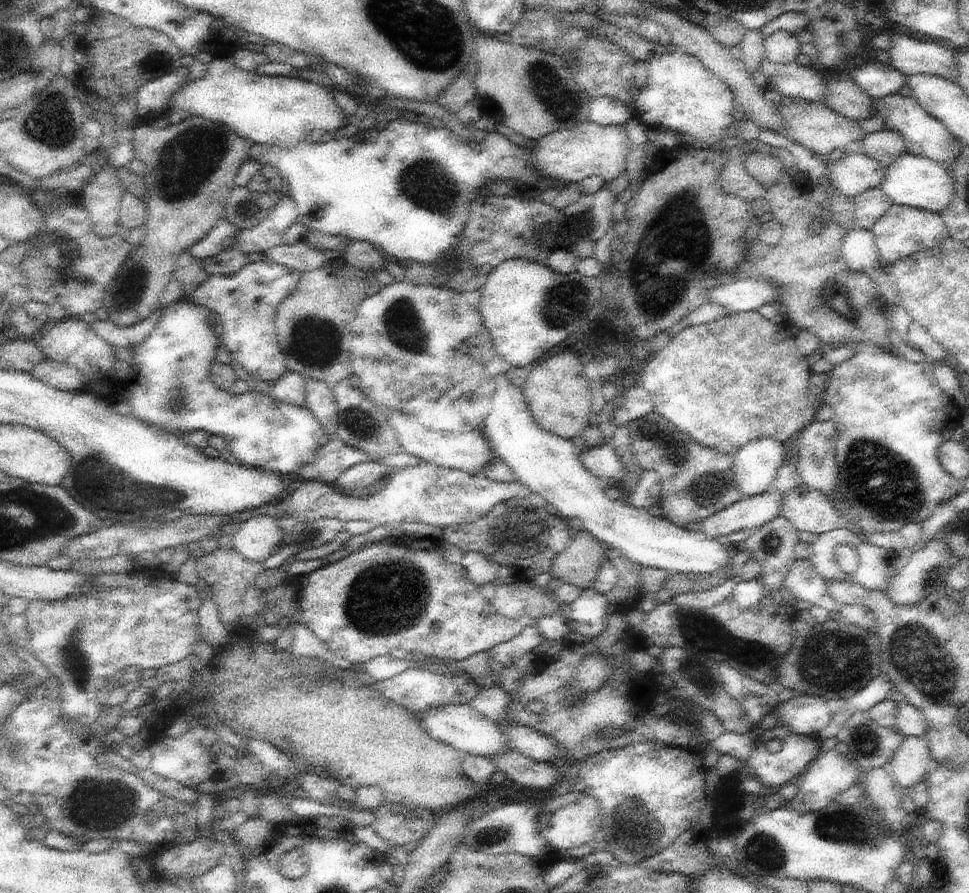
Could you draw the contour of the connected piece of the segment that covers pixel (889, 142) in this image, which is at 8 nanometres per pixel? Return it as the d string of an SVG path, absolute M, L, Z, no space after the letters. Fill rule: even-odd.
M884 128L864 135L857 148L887 169L901 154L906 153L906 141L900 133Z

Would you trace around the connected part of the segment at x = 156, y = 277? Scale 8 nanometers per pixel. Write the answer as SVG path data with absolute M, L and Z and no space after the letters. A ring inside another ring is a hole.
M194 115L182 122L168 126L166 130L158 129L147 123L140 123L133 134L135 157L147 164L145 184L151 197L144 200L148 207L145 224L146 234L134 249L116 280L107 288L104 307L110 312L109 319L118 326L134 326L148 318L160 307L160 296L164 288L172 281L175 262L178 255L193 244L200 242L222 218L228 204L235 180L242 165L249 159L249 151L254 144L250 139L241 137L234 129L221 122L214 122Z

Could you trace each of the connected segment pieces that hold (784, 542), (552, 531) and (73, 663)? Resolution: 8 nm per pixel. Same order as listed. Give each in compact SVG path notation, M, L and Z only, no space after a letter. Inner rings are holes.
M780 514L772 522L767 522L759 529L755 529L738 549L742 557L754 558L760 562L760 582L766 587L768 593L774 594L783 587L784 579L797 561L794 557L794 546L801 541L798 537L800 533L789 520Z
M512 498L500 502L488 514L467 525L450 525L443 529L442 543L454 544L464 553L478 551L487 554L494 566L506 566L518 582L533 581L538 574L549 572L554 559L570 546L575 532L560 514L546 512L534 506L528 498Z
M137 564L132 572L100 574L93 580L101 584L101 593L82 593L58 600L34 599L27 603L24 612L31 632L28 650L61 684L63 713L73 721L88 726L102 715L99 693L109 685L116 672L135 666L150 674L163 666L188 659L202 637L199 625L201 596L198 589L163 570L162 564L157 567Z

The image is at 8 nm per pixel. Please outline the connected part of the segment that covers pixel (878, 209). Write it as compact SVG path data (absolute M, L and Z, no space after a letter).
M880 187L865 190L855 196L853 201L857 226L863 229L871 229L893 205Z

